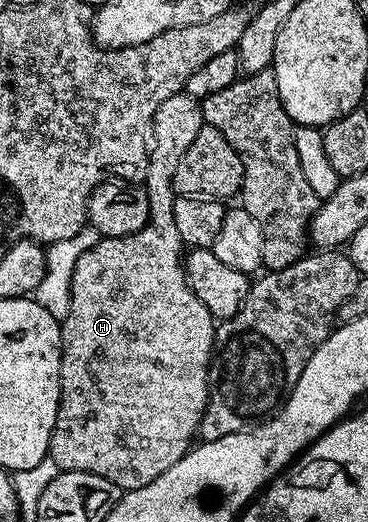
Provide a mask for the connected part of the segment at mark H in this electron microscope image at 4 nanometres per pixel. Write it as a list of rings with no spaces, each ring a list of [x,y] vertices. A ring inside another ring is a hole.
[[[148,224],[142,226],[137,232],[126,234],[120,238],[100,237],[97,244],[93,244],[79,257],[71,276],[71,303],[69,312],[61,319],[63,332],[63,359],[59,369],[59,407],[57,408],[57,420],[51,433],[50,456],[58,464],[60,471],[76,470],[77,472],[89,472],[117,484],[120,491],[145,488],[161,472],[173,468],[177,460],[187,455],[192,449],[193,441],[199,432],[199,426],[203,423],[203,414],[207,411],[207,403],[213,389],[213,351],[215,349],[216,319],[211,317],[209,308],[197,300],[187,282],[185,262],[179,258],[181,243],[177,228],[170,224],[154,226]]]

